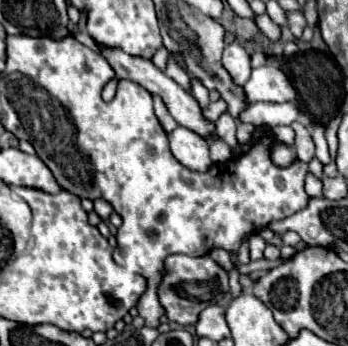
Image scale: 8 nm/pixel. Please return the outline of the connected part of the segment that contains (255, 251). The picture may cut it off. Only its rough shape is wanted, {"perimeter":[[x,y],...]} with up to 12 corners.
{"perimeter":[[257,233],[251,235],[249,254],[251,259],[261,259],[266,242]]}

